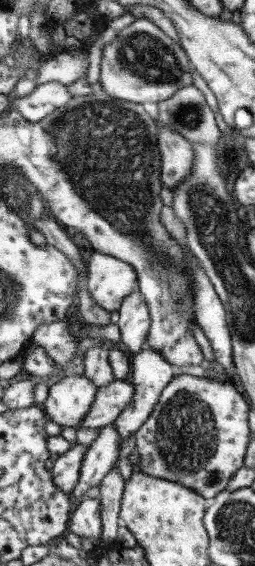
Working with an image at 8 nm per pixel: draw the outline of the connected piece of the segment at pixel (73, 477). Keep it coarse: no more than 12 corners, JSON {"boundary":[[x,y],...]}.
{"boundary":[[75,445],[55,457],[55,485],[72,495],[81,479],[87,449]]}

